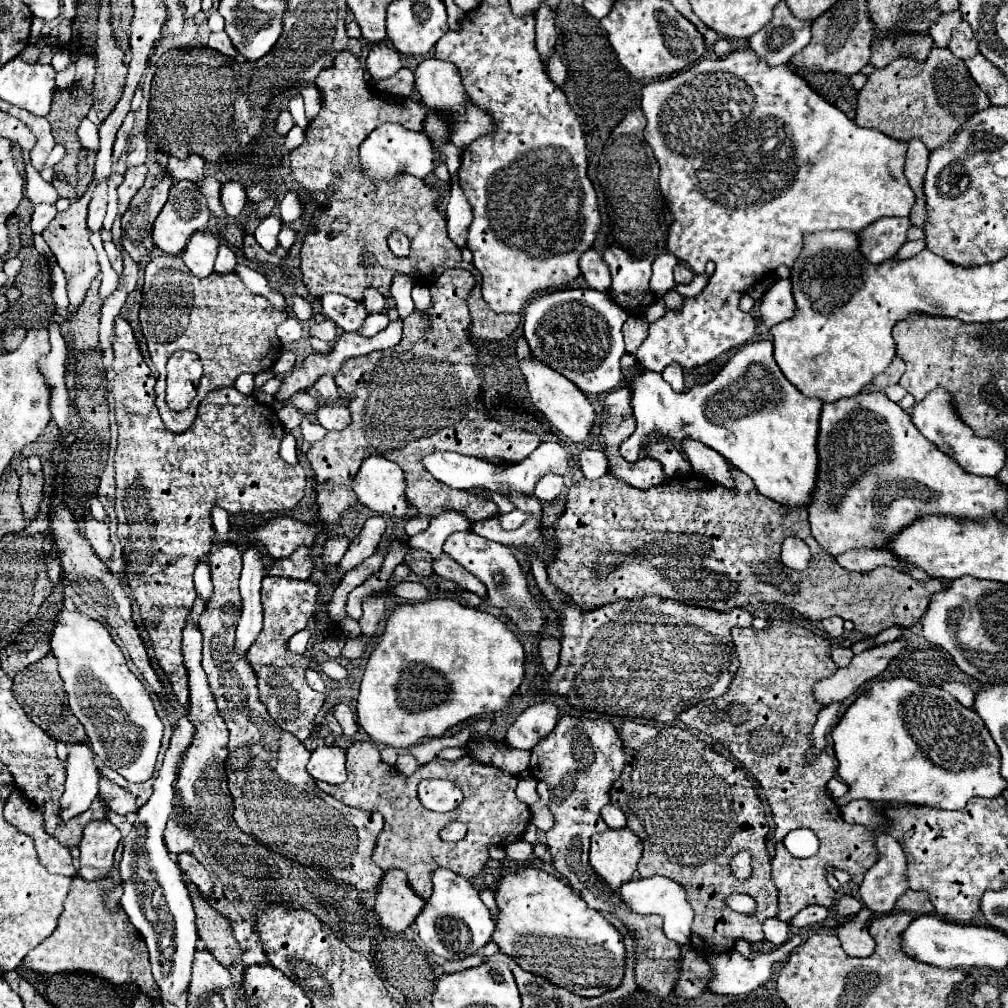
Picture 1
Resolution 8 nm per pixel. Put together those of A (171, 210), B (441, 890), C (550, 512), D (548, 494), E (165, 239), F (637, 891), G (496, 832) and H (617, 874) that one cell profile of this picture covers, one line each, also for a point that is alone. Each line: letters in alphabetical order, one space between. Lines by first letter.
A E
B
C
D
F
G
H

